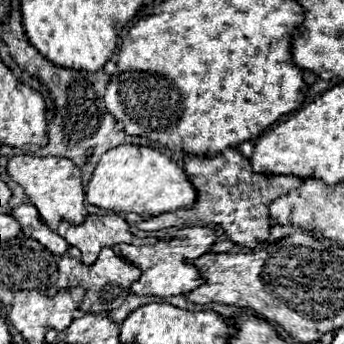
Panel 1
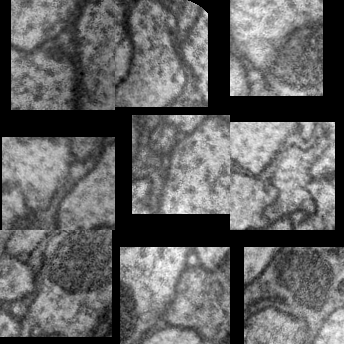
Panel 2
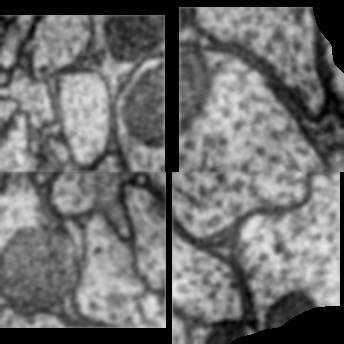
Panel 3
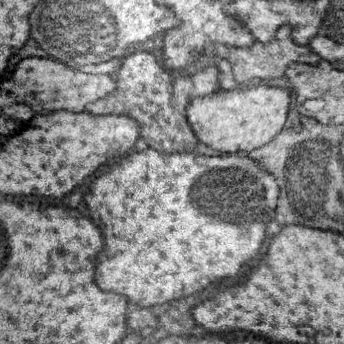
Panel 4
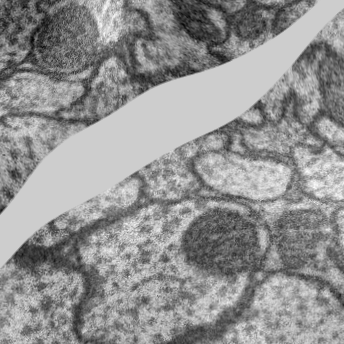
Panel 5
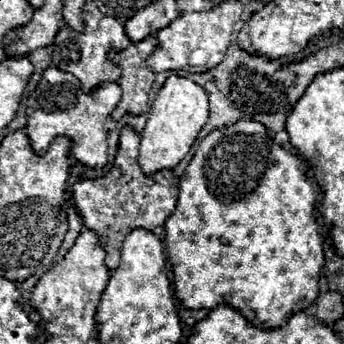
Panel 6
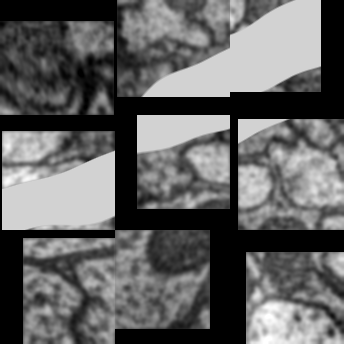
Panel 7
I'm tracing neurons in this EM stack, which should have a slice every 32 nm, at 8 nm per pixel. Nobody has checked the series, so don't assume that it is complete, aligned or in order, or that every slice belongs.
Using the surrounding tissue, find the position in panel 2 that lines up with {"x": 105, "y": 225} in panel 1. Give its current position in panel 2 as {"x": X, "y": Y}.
{"x": 288, "y": 170}

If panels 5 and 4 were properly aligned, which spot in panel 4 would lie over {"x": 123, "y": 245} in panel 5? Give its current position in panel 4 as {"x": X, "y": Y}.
{"x": 125, "y": 197}

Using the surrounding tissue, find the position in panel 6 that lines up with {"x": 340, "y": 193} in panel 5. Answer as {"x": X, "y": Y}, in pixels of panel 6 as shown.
{"x": 220, "y": 36}

